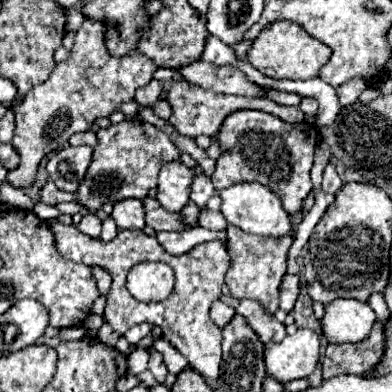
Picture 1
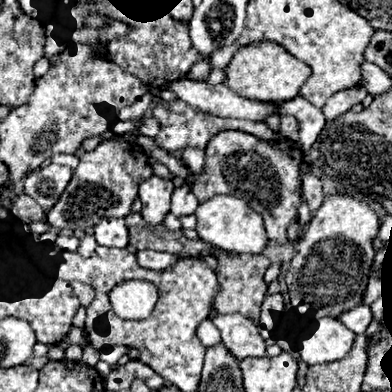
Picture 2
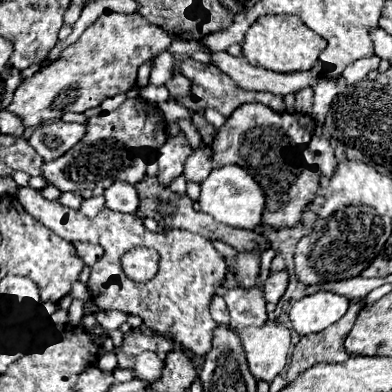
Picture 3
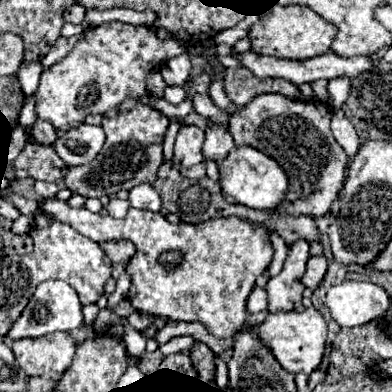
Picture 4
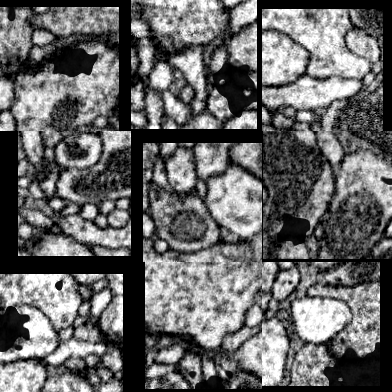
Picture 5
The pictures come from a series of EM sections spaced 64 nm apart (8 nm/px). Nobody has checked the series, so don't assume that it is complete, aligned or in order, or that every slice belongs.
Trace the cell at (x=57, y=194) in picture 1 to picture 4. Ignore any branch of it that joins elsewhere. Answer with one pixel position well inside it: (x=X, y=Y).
(x=40, y=161)

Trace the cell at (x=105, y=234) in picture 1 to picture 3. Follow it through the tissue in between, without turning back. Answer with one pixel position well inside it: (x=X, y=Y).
(x=90, y=208)

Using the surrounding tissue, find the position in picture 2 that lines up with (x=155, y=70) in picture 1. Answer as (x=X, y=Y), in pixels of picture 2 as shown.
(x=137, y=89)

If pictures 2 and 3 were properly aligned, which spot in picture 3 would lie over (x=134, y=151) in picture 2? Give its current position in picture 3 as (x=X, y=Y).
(x=156, y=113)

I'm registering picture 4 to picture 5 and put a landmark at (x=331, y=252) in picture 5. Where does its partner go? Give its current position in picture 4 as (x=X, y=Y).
(x=349, y=234)

